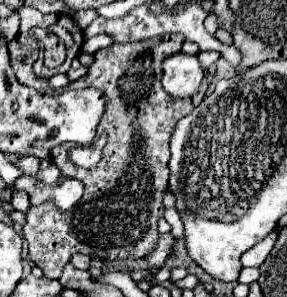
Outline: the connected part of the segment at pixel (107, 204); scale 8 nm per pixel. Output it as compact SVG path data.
M164 34L156 36L144 42L130 42L130 44L112 44L108 48L102 48L94 54L94 64L90 66L90 72L70 82L68 88L98 88L106 94L106 112L100 120L100 134L108 134L108 142L104 146L104 156L98 162L96 168L84 170L70 162L68 150L70 144L62 144L52 150L50 158L60 168L62 178L76 178L84 184L84 196L80 202L66 212L60 212L54 202L44 202L40 206L30 206L24 222L24 238L28 240L28 254L30 260L42 268L44 276L50 280L58 280L62 274L62 268L68 264L72 254L86 254L94 260L128 260L128 258L146 258L158 240L158 220L164 214L162 206L162 194L168 188L168 160L170 160L170 148L168 140L172 136L172 130L180 118L190 114L194 110L190 98L174 100L160 84L162 78L162 60L174 52L178 52L184 44L182 34Z

